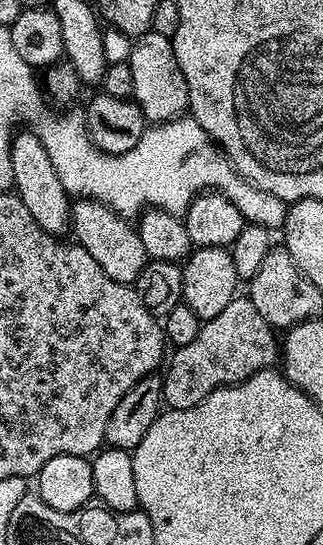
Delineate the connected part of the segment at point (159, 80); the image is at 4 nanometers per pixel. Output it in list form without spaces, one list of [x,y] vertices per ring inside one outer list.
[[[152,29],[139,35],[131,43],[129,61],[133,68],[133,101],[139,105],[148,123],[168,122],[170,118],[180,117],[188,109],[189,88],[185,84],[181,64],[177,64],[170,38]]]

